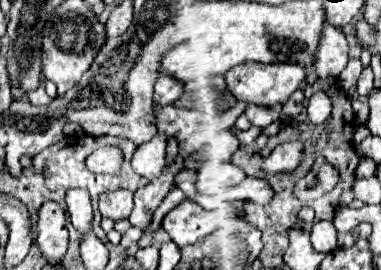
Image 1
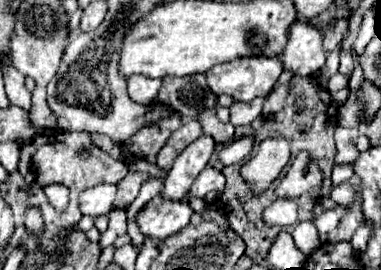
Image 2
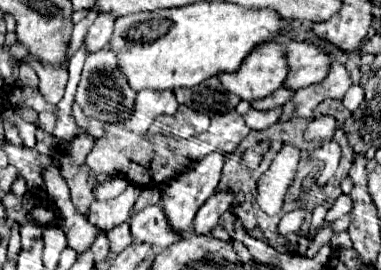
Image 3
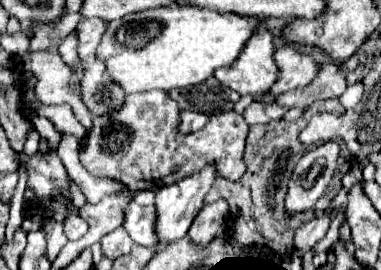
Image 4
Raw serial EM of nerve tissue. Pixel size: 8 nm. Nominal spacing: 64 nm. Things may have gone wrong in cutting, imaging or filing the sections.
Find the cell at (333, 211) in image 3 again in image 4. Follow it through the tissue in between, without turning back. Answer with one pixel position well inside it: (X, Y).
(308, 234)

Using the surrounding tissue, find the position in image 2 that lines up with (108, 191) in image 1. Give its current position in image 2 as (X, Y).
(89, 185)

